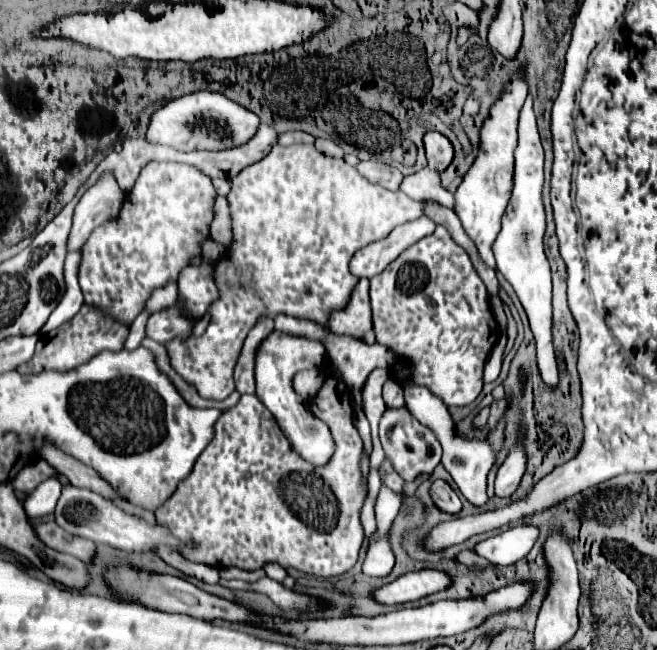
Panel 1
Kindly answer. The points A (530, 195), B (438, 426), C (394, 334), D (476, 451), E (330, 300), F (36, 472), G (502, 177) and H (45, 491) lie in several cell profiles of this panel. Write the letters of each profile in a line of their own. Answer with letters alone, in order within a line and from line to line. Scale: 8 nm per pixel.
A
B D
C
E
F
G
H

